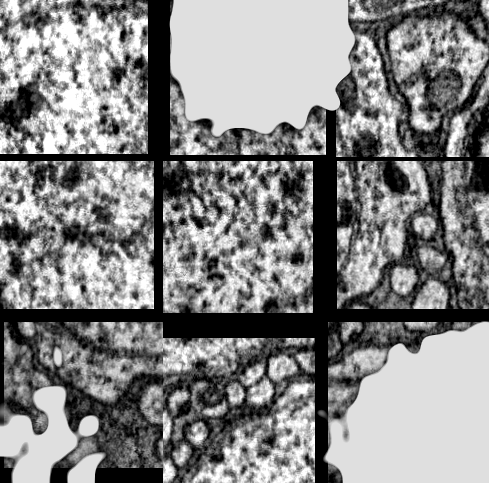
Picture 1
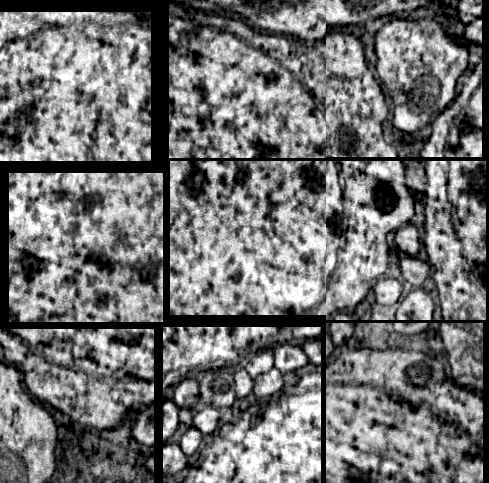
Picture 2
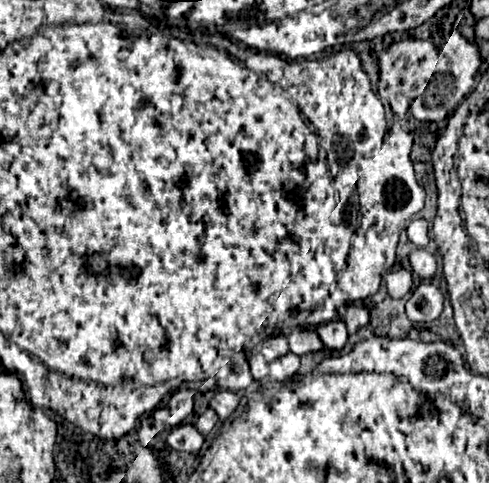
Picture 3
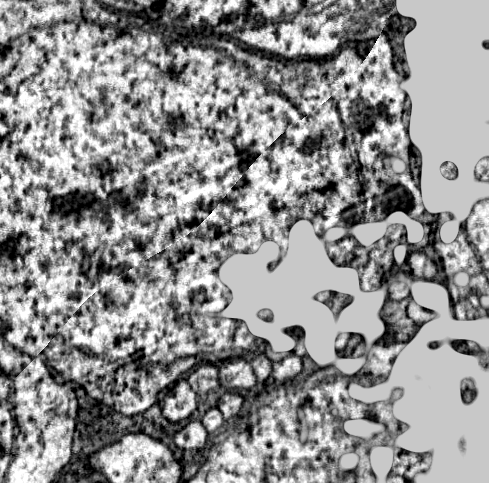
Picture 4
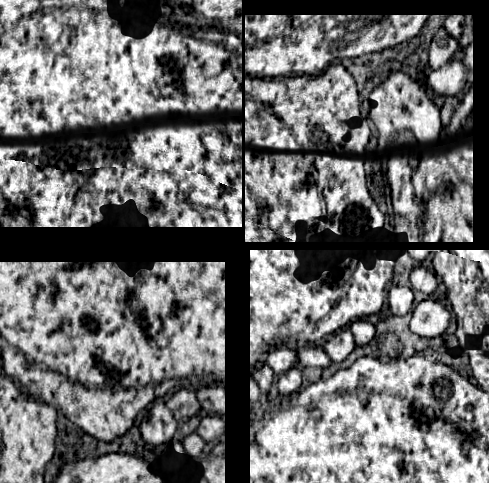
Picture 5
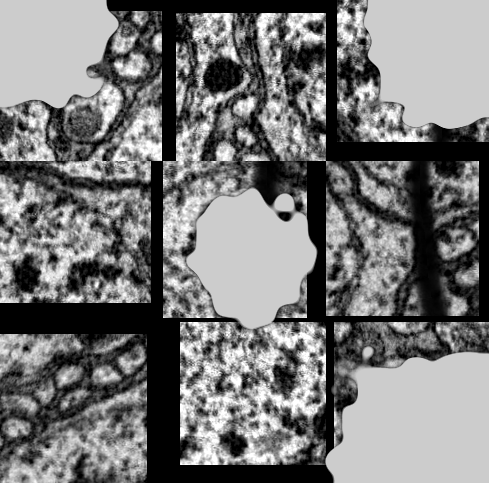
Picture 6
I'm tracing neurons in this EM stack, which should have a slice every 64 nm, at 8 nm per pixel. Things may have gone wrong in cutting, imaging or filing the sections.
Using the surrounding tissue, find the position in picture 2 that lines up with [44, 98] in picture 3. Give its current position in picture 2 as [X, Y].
[41, 98]

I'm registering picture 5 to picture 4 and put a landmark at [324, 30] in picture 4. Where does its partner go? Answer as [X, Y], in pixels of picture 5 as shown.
[311, 48]

